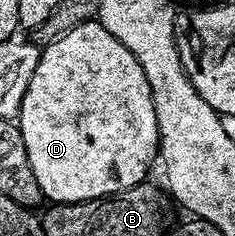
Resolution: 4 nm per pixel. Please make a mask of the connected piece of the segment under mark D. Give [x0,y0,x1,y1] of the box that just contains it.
[19,19,159,204]

